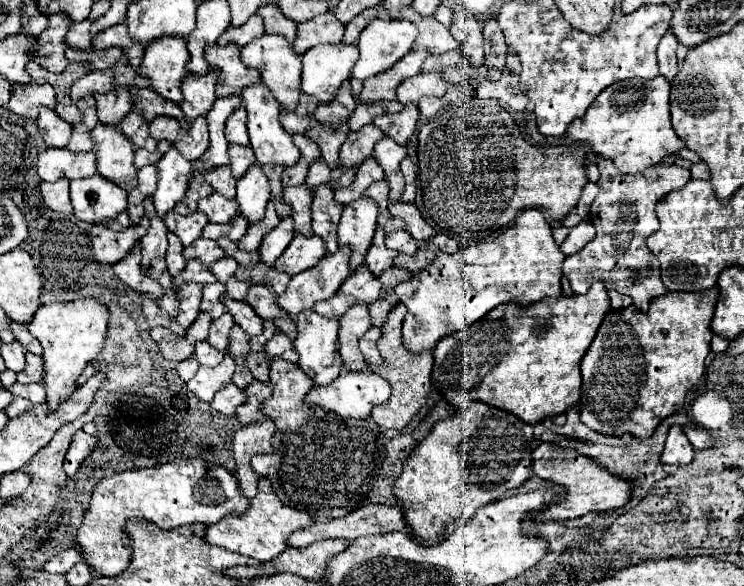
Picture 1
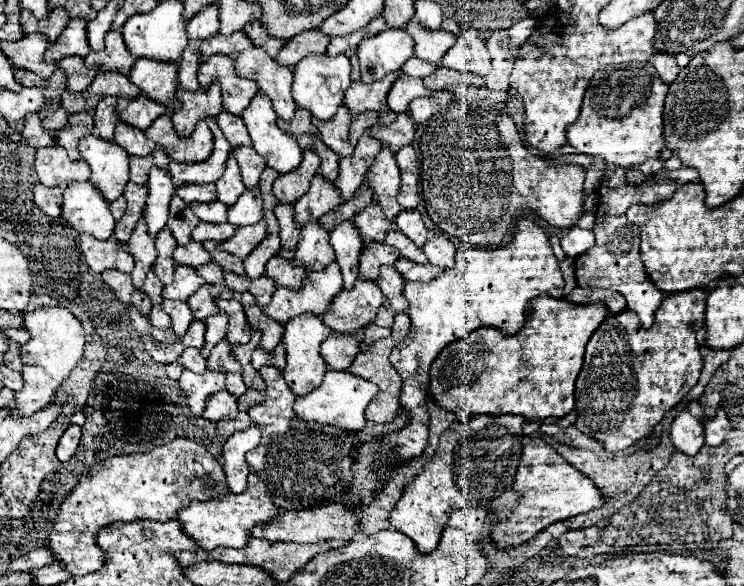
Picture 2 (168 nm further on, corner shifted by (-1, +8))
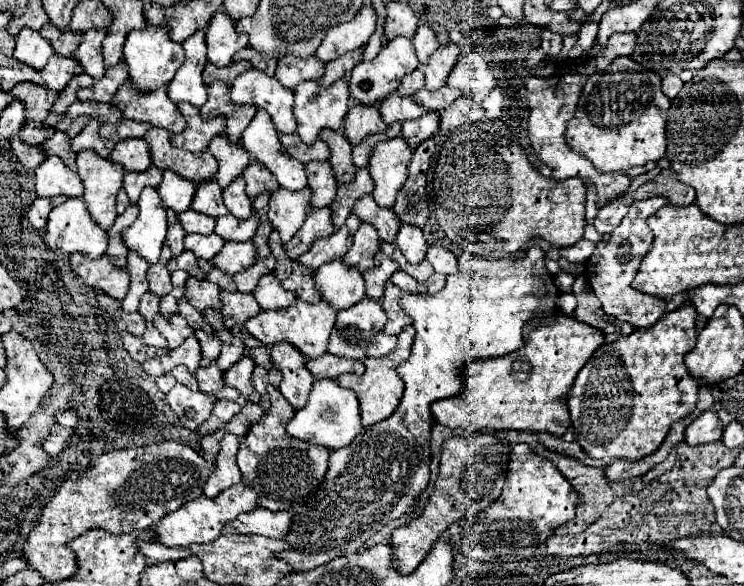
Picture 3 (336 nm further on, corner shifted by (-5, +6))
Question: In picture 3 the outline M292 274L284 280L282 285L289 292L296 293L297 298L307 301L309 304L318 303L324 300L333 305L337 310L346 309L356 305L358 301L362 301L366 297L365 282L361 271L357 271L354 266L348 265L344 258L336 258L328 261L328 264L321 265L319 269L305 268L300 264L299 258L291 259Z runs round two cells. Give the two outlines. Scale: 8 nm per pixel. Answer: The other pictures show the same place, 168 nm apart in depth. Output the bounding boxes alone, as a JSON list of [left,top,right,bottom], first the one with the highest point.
[[315,258,366,310],[282,258,321,304]]

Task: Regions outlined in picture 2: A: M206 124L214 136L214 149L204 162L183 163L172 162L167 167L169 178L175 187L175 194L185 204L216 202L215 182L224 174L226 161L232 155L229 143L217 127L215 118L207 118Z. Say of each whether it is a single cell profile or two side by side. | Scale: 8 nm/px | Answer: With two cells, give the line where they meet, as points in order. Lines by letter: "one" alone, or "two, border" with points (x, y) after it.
A: two, border (214, 182), (191, 183), (175, 188)

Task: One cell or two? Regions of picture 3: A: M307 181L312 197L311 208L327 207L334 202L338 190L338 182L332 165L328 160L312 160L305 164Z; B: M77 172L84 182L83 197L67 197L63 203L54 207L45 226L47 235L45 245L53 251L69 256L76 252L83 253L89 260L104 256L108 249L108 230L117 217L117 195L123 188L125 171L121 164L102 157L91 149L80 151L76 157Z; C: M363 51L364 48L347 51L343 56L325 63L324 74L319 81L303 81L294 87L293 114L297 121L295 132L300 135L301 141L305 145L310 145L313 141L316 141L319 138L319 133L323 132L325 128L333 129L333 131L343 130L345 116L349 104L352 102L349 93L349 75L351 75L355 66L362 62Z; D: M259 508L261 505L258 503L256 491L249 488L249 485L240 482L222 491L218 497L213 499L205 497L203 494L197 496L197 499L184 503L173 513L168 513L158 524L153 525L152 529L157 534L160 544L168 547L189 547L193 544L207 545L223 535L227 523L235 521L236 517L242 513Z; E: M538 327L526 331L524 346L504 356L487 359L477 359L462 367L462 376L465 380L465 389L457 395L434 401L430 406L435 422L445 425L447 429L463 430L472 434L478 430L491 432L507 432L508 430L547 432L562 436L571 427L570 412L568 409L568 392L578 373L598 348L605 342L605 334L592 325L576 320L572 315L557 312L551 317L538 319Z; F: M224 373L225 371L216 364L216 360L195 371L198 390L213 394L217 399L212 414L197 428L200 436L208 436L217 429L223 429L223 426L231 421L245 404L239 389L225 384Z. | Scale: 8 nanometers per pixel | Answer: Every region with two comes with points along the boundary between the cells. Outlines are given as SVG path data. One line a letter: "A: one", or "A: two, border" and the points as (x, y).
A: one
B: two, border (83, 197), (88, 213), (100, 227), (107, 230)
C: two, border (348, 76), (344, 75), (326, 86), (321, 85), (319, 81)
D: one
E: one
F: two, border (217, 400), (235, 400), (240, 406)

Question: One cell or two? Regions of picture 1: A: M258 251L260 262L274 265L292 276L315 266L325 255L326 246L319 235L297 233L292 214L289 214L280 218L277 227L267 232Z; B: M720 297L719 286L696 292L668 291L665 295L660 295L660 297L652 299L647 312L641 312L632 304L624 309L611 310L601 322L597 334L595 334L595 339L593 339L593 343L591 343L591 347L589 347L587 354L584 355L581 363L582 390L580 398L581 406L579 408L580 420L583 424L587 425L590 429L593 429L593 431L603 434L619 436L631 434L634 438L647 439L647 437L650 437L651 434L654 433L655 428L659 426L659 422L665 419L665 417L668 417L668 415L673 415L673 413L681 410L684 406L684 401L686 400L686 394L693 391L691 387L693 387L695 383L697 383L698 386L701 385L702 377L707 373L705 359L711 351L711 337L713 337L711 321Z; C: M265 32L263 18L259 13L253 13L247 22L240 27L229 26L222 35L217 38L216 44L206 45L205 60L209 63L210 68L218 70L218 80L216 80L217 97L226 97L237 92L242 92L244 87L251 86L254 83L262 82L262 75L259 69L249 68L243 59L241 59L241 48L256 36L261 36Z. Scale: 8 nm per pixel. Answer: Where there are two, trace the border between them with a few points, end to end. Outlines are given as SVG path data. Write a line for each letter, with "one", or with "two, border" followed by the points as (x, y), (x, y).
A: two, border (296, 232), (285, 248), (274, 264)
B: one
C: two, border (216, 44), (221, 45), (235, 42), (242, 47)

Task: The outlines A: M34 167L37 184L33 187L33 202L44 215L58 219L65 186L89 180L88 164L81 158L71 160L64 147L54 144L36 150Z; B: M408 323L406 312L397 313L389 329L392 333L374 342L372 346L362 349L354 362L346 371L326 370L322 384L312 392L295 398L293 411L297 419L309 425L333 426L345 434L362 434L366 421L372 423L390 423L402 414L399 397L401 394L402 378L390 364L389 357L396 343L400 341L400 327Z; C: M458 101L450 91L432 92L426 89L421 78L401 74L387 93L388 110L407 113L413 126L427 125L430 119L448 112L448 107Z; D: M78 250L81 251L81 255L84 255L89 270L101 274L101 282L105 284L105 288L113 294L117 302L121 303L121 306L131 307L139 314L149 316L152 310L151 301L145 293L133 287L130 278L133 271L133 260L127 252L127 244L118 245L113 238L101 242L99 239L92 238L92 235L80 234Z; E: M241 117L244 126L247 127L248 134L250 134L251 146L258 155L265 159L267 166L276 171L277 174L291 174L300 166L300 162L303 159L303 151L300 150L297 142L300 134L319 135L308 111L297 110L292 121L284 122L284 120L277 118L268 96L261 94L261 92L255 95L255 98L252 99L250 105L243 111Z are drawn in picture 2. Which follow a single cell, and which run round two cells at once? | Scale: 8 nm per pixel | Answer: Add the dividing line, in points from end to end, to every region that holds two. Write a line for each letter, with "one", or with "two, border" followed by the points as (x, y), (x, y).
A: two, border (37, 182), (43, 183), (46, 186), (64, 186)
B: two, border (346, 370), (372, 382), (378, 389), (365, 407), (364, 416), (367, 419)
C: two, border (432, 94), (416, 97), (408, 105), (407, 112)
D: two, border (100, 273), (106, 269), (115, 269), (129, 274)
E: two, border (277, 118), (277, 126), (285, 133), (296, 138)

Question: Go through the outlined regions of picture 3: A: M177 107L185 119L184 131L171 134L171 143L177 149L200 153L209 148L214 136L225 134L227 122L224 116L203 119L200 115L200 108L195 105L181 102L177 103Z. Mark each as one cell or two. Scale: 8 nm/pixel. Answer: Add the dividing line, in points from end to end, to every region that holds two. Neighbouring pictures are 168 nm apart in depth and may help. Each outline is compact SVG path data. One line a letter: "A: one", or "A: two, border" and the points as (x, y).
A: one

